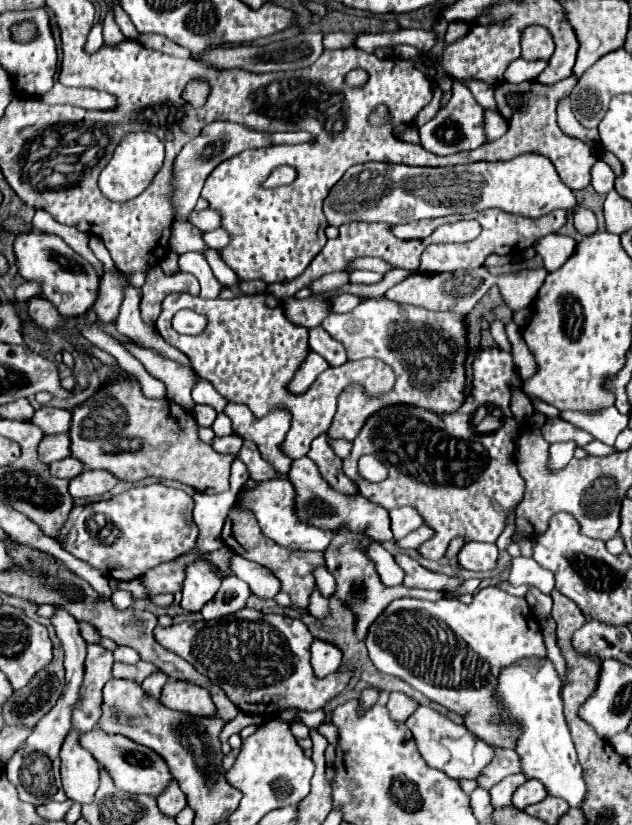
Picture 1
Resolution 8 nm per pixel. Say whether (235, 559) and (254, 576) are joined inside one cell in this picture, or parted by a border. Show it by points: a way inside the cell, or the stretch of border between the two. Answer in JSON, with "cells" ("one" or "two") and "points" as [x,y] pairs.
{"cells":"one","points":[[244,570]]}

